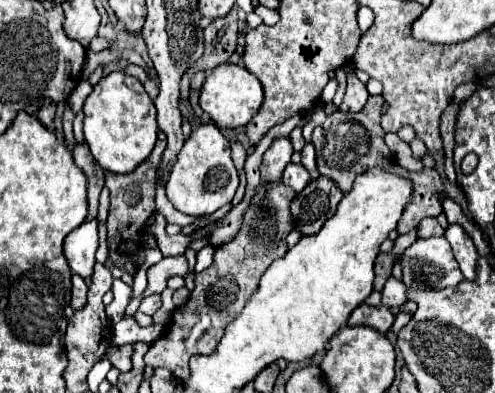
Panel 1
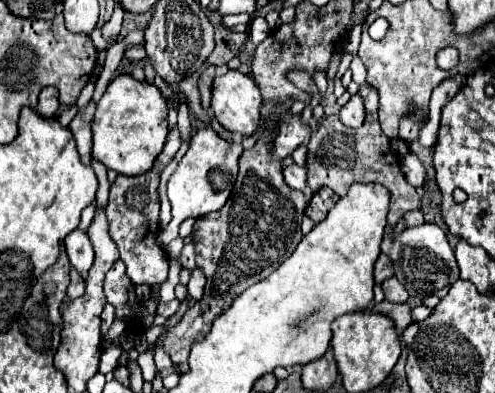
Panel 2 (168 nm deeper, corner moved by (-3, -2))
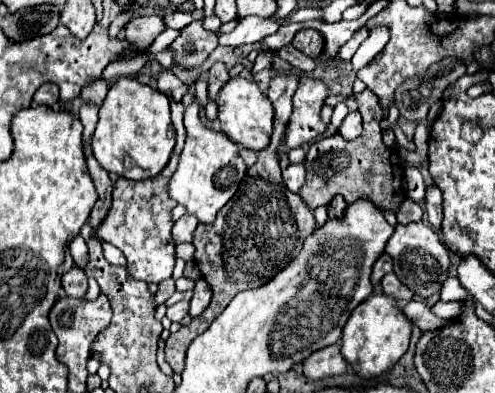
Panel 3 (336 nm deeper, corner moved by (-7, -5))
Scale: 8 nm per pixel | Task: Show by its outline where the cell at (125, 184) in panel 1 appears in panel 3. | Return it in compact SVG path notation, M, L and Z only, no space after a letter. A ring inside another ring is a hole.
M171 103L171 119L173 127L177 131L177 143L171 153L169 163L159 173L159 177L145 179L145 181L127 181L119 177L115 181L113 189L113 205L103 221L103 227L99 227L99 237L115 245L123 251L127 259L127 271L131 277L145 281L145 283L161 283L173 275L175 267L175 243L171 239L171 209L175 207L175 201L167 193L169 177L175 173L183 145L185 145L185 127L183 127L183 111L185 107L181 103Z

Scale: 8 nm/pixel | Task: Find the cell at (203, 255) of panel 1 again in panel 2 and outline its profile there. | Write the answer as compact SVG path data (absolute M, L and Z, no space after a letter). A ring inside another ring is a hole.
M195 268L195 270L191 272L191 280L189 280L189 284L187 284L189 296L191 296L193 300L199 300L199 298L203 296L203 286L205 286L205 276L203 276L203 272L199 272L199 268Z

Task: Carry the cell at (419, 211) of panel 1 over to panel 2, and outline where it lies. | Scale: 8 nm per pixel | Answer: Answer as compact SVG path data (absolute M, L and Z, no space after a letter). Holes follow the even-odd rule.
M363 84L359 88L361 98L365 100L365 122L361 128L345 128L337 116L323 118L319 128L311 134L311 140L307 144L307 186L311 192L317 192L319 188L327 186L339 196L345 196L349 186L353 182L379 182L391 192L391 208L389 208L389 226L393 228L407 210L421 208L419 196L415 188L405 180L399 160L393 156L389 138L381 132L379 120L377 120L377 90Z

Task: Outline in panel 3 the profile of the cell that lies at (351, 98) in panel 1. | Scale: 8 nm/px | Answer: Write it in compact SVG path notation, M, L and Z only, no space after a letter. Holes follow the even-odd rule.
M353 111L343 119L339 133L343 135L343 139L355 139L355 137L361 135L361 115L359 115L359 111Z

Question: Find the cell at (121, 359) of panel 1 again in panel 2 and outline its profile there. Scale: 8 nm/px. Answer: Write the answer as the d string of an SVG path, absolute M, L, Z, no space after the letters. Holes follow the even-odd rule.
M109 346L107 350L103 350L103 356L101 356L101 360L99 360L99 372L101 374L109 374L109 372L113 372L115 368L117 368L117 358L119 358L119 354L121 354L121 348L117 348L117 346Z

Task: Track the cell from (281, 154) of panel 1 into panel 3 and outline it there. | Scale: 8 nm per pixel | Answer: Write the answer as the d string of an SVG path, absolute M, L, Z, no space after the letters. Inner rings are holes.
M301 79L293 95L293 115L287 123L285 145L287 149L303 147L321 135L327 125L321 121L319 111L327 97L327 87L317 79Z

